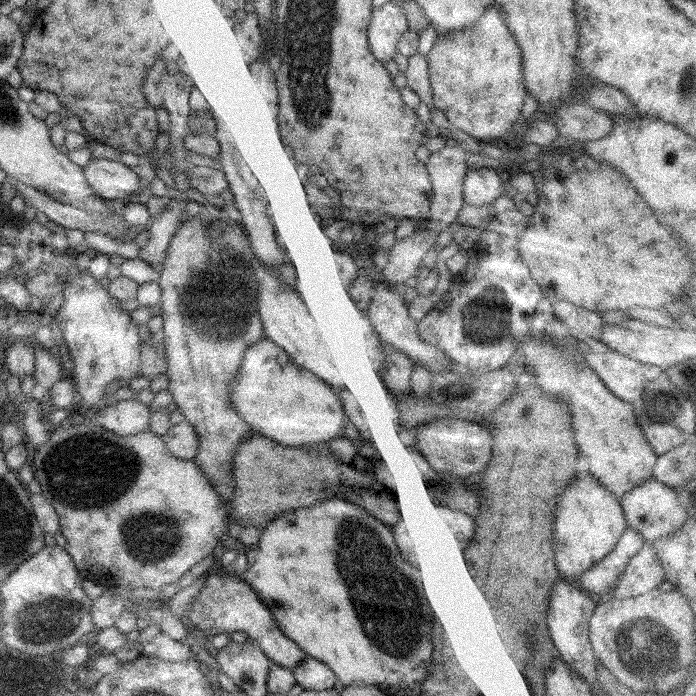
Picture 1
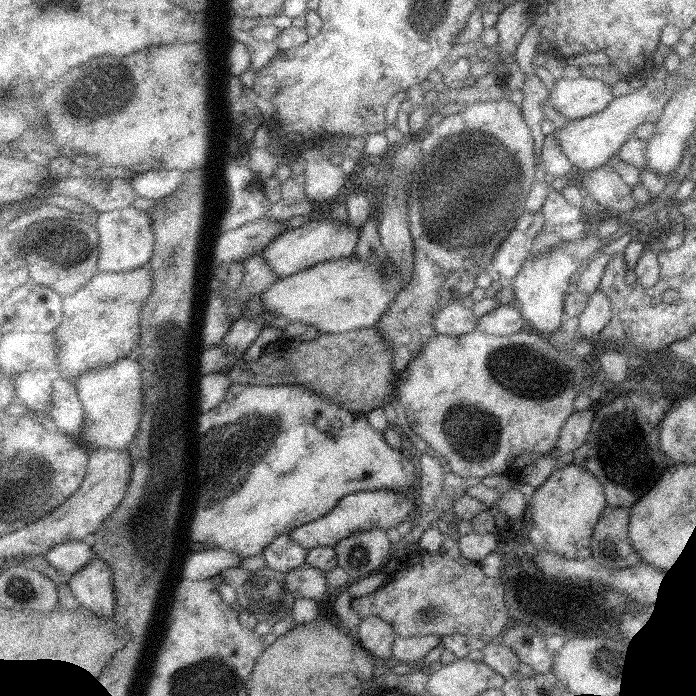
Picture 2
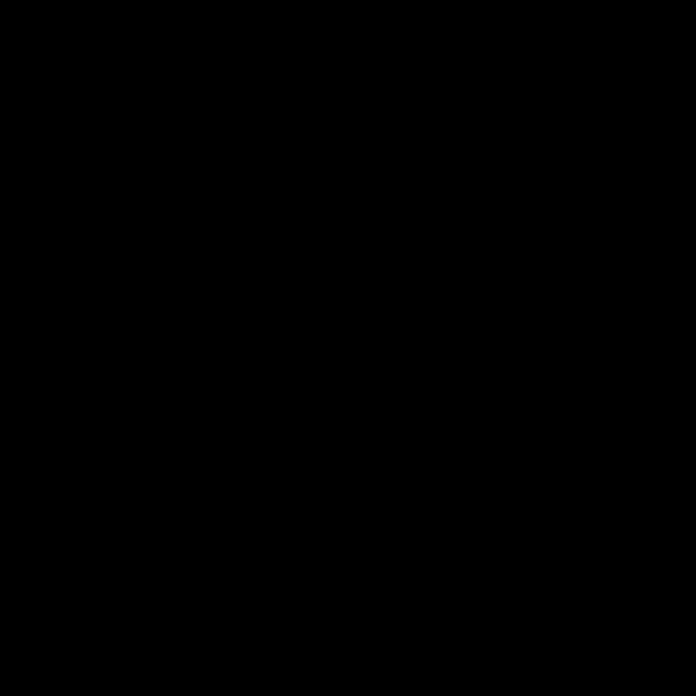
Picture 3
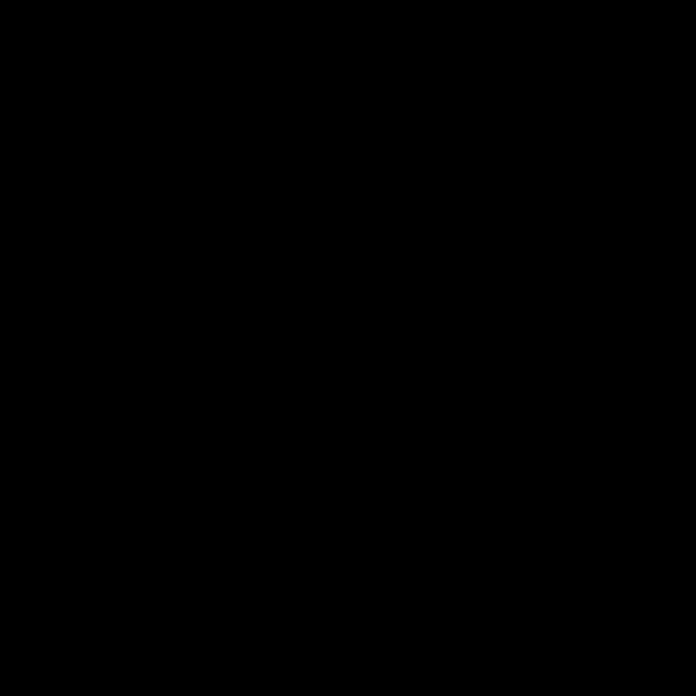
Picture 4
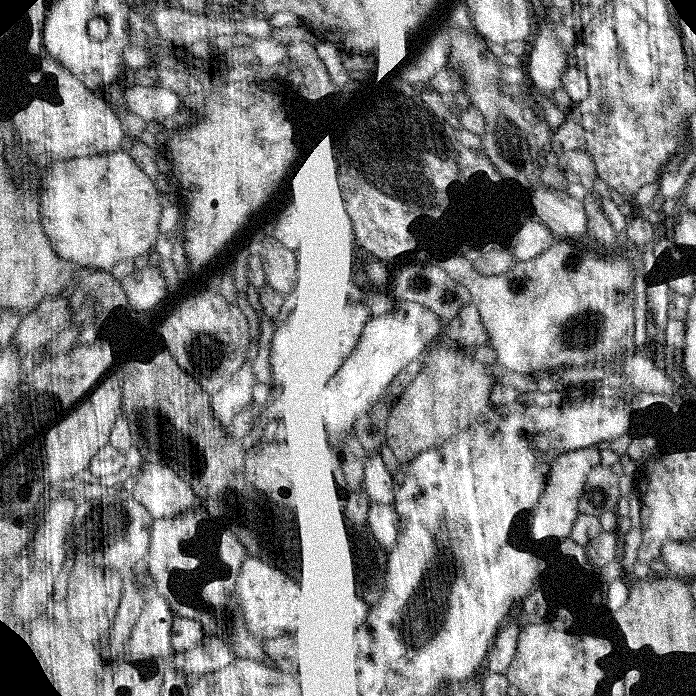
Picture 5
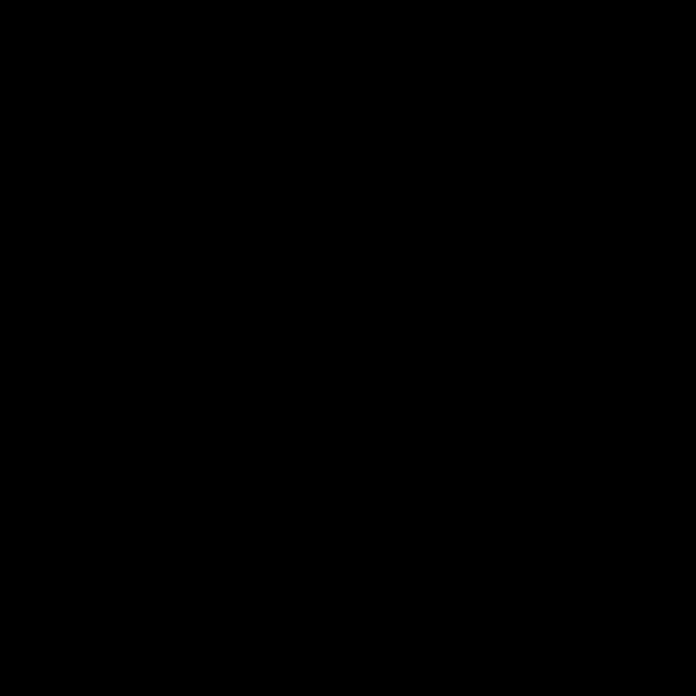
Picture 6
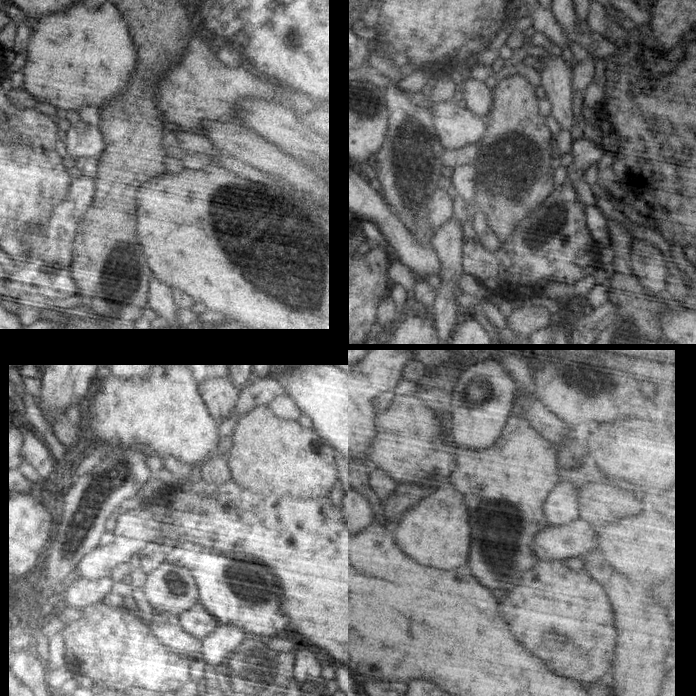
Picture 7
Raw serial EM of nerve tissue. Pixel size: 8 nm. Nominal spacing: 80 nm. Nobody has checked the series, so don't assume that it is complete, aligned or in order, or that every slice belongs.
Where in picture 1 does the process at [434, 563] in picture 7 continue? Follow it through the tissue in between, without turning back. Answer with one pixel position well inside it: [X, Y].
[586, 526]

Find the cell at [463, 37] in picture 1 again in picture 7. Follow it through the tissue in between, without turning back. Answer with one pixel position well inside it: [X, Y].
[79, 56]

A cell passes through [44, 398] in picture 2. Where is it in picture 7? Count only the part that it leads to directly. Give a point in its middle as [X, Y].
[558, 507]

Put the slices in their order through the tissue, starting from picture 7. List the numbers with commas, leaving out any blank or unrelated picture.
7, 5, 2, 1

